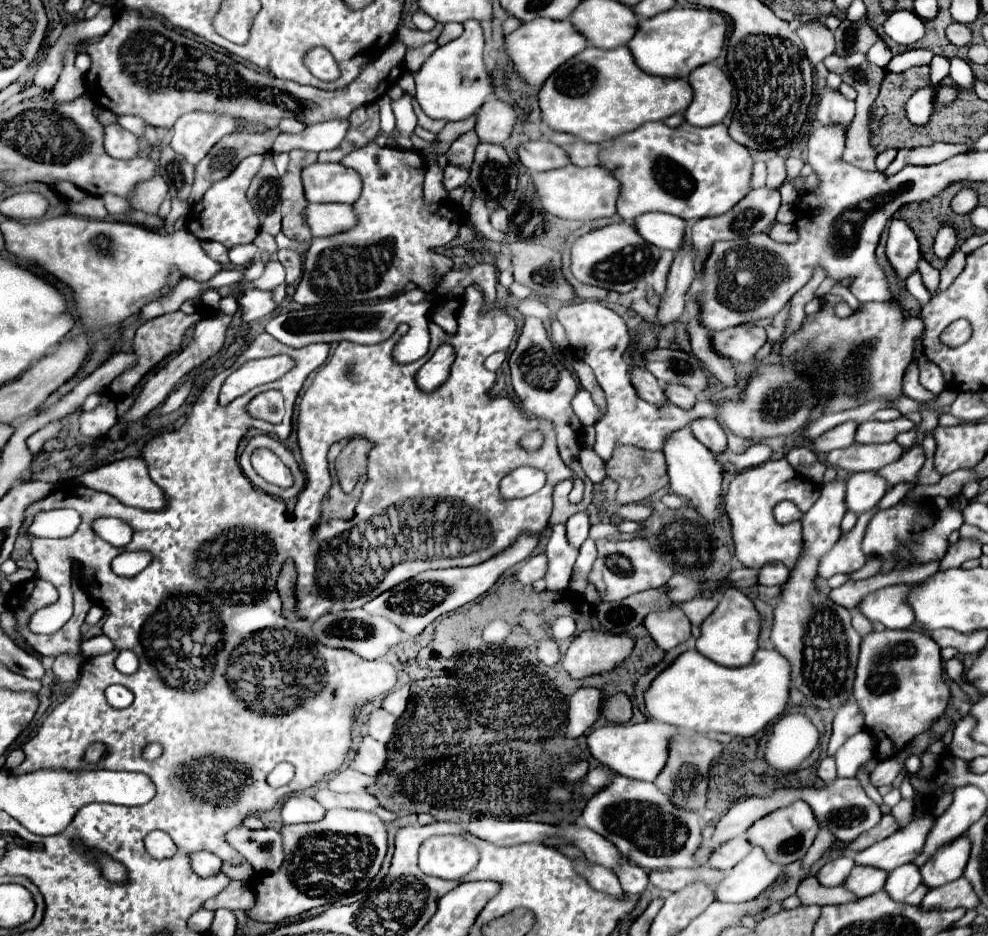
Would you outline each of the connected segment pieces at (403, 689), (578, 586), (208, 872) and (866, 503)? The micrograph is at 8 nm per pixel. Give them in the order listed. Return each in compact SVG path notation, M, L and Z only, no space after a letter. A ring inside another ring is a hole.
M398 686L392 692L388 692L382 700L382 708L388 710L390 714L394 714L396 718L406 710L406 702L410 696L410 686Z
M588 538L580 546L580 554L576 558L576 564L574 564L574 572L572 572L572 580L570 580L570 588L568 590L576 592L576 594L584 594L584 590L588 586L588 574L592 570L594 558L596 558L596 546L594 546L594 540Z
M196 852L190 856L190 862L198 876L212 876L222 868L222 860L212 852Z
M858 472L848 480L846 510L856 516L872 510L886 494L886 482L872 472Z

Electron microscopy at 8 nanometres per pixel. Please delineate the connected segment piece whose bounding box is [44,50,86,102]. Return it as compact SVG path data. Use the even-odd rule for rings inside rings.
M67 50L64 54L64 66L58 84L54 90L46 92L46 98L56 102L70 102L76 100L86 89L86 77L74 65L76 50ZM81 77L81 78L80 78Z

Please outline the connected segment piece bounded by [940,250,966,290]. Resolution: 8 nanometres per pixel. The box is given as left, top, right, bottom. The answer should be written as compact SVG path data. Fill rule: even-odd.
M956 250L948 260L946 260L946 266L942 268L942 276L940 276L940 290L948 288L954 278L964 270L964 264L966 264L966 254L962 250Z

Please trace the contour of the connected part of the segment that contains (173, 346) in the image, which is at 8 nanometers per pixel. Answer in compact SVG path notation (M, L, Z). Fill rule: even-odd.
M172 312L172 314L164 314L164 316L158 316L158 318L154 318L154 320L148 320L146 324L142 324L138 330L136 330L136 336L134 336L134 340L132 340L132 354L136 356L136 364L134 366L130 366L128 370L124 370L110 386L108 386L108 392L112 394L112 396L128 396L132 390L134 390L134 386L140 382L140 378L150 370L150 368L154 368L164 356L168 356L170 352L174 352L174 350L180 350L180 342L182 342L182 336L184 336L184 332L186 332L186 328L190 326L190 324L194 324L194 322L198 322L198 320L202 320L204 316L200 314L200 312L196 312L196 314L184 314L184 312Z

